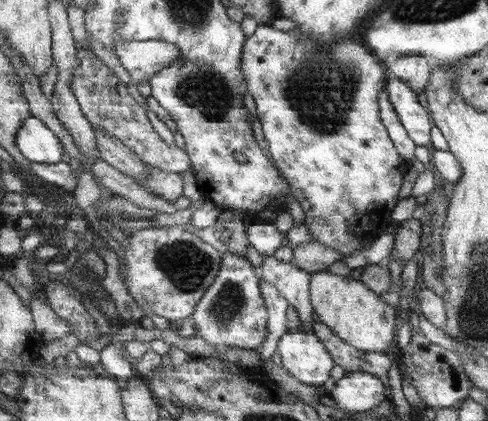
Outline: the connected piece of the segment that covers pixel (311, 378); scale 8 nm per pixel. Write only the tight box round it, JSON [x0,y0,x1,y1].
[278,328,335,387]

